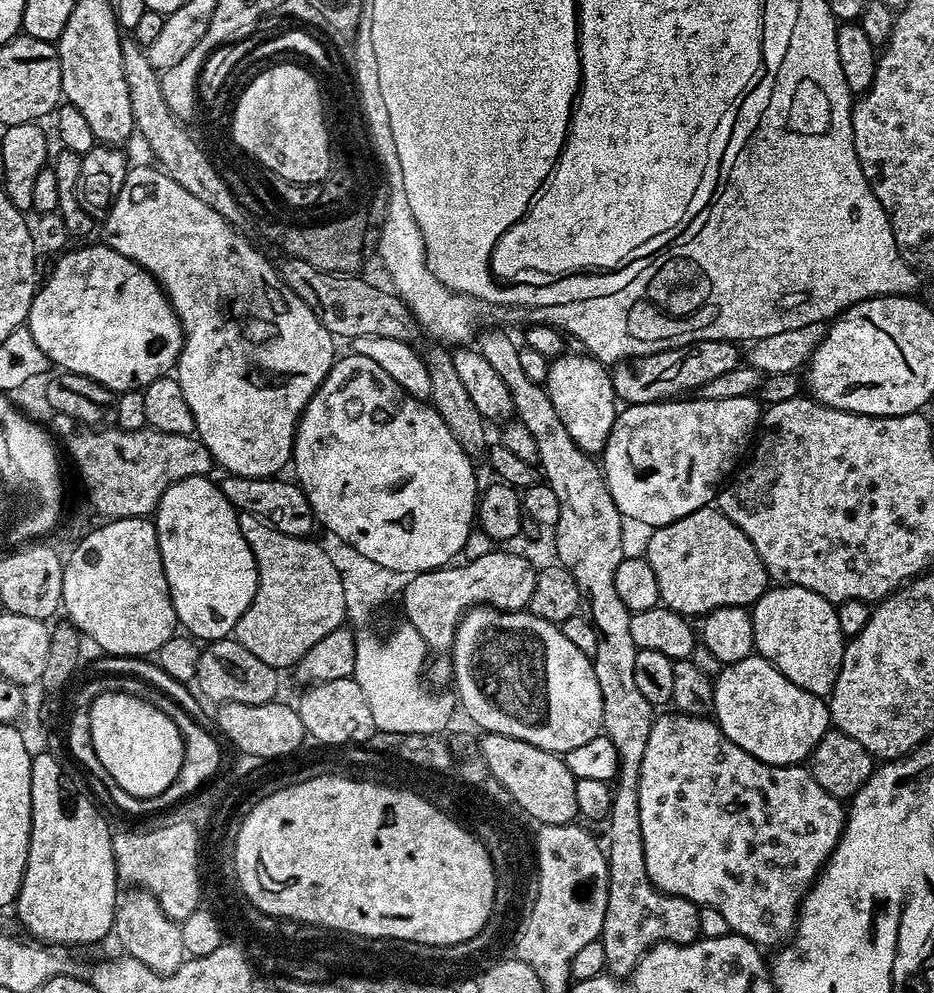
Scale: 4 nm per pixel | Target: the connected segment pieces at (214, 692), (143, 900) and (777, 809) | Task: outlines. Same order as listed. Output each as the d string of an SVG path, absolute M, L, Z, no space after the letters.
M234 638L213 640L203 645L198 658L198 670L194 681L199 695L216 700L221 704L271 704L277 699L276 691L280 688L281 673L270 667L262 658L250 654L246 646L242 646Z
M128 890L119 897L116 905L114 940L121 944L123 955L138 958L158 974L168 976L184 965L186 953L182 944L181 925L171 920L162 910L158 898L143 890Z
M675 710L669 711L669 716L657 715L652 721L652 729L650 730L650 738L646 738L646 754L642 754L642 766L640 767L640 797L638 798L638 806L640 807L640 825L642 826L642 846L644 847L644 857L646 858L646 874L650 878L650 882L654 882L654 886L659 892L665 892L671 896L678 898L686 898L690 902L694 902L697 906L705 908L713 908L719 910L725 916L729 929L737 936L744 936L751 940L757 946L765 946L764 944L776 944L780 946L791 937L795 926L796 918L800 915L800 903L803 902L804 896L808 889L811 888L813 882L816 881L820 874L820 869L823 868L824 863L830 858L830 854L838 846L840 836L844 833L844 822L846 819L845 805L830 794L826 794L826 790L822 790L822 786L818 786L818 782L814 782L812 773L804 766L793 766L790 764L767 764L758 758L754 758L746 750L742 750L742 746L738 746L734 742L730 742L730 738L726 738L726 734L720 725L716 723L715 719L705 718L702 716L688 716L684 712Z

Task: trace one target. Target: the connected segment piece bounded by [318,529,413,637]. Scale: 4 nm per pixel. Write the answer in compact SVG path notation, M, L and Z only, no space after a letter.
M325 529L319 537L320 549L326 558L333 563L338 570L339 578L342 581L342 594L345 595L345 619L356 637L365 637L374 630L370 624L372 611L382 605L388 598L399 597L409 582L412 581L413 573L387 569L386 566L379 565L378 562L371 561L370 558L363 557L358 550L343 541L338 534Z

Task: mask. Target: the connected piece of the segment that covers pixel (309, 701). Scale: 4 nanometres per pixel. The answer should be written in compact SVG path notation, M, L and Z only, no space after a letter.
M352 677L334 678L334 682L322 682L303 689L298 703L305 733L313 741L322 744L351 744L360 746L377 731L370 715L370 702L362 694L362 686Z

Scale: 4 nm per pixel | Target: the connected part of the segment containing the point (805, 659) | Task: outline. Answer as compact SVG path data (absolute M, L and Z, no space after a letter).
M802 586L769 587L751 605L755 651L770 661L790 682L824 698L831 693L842 666L846 637L838 626L836 605Z

